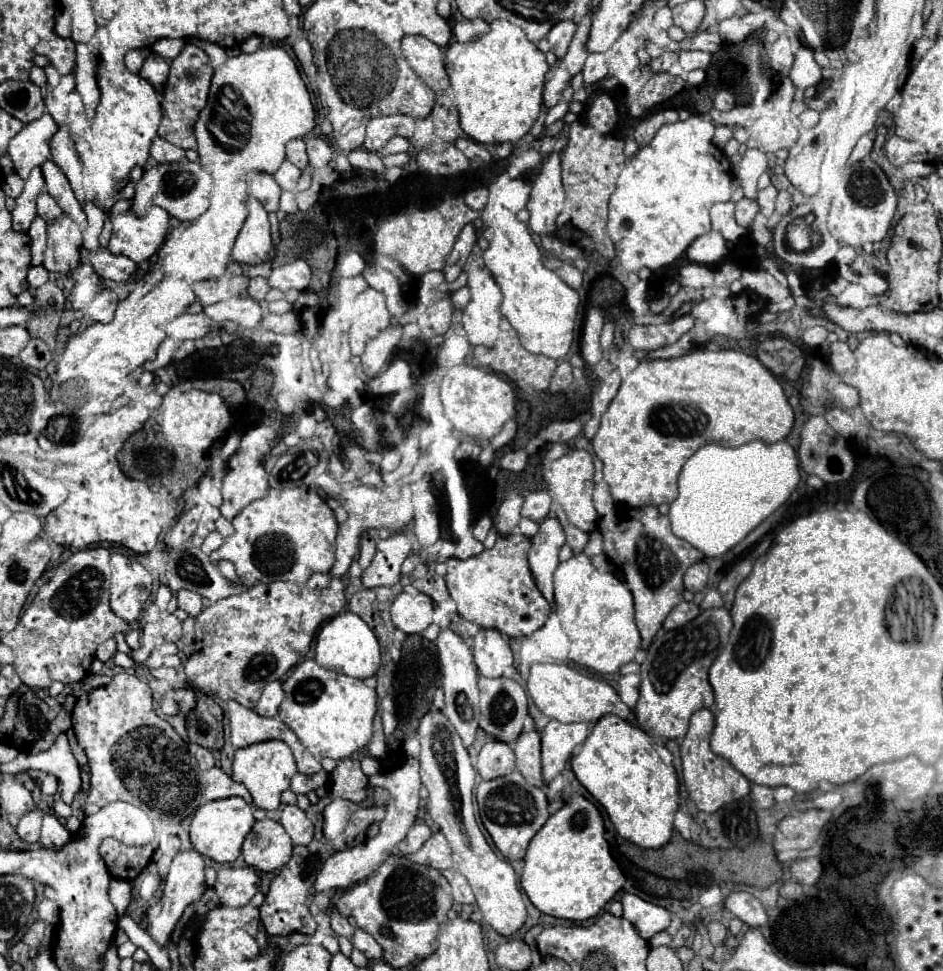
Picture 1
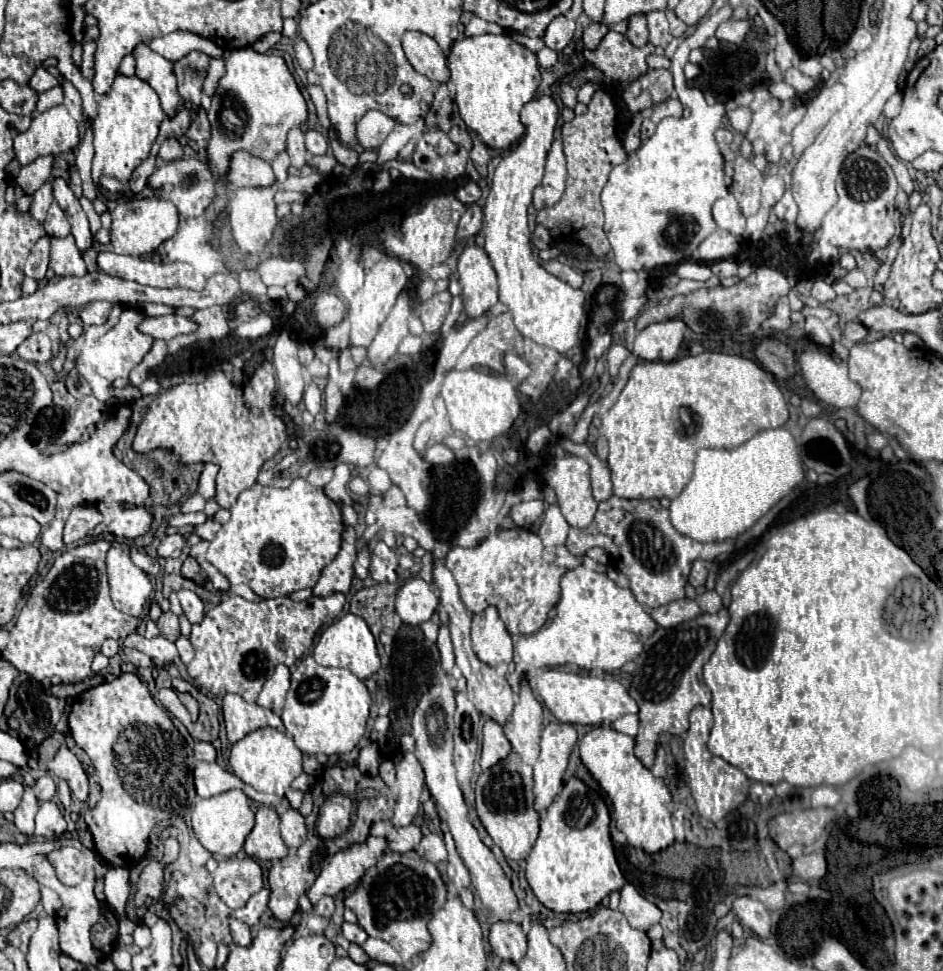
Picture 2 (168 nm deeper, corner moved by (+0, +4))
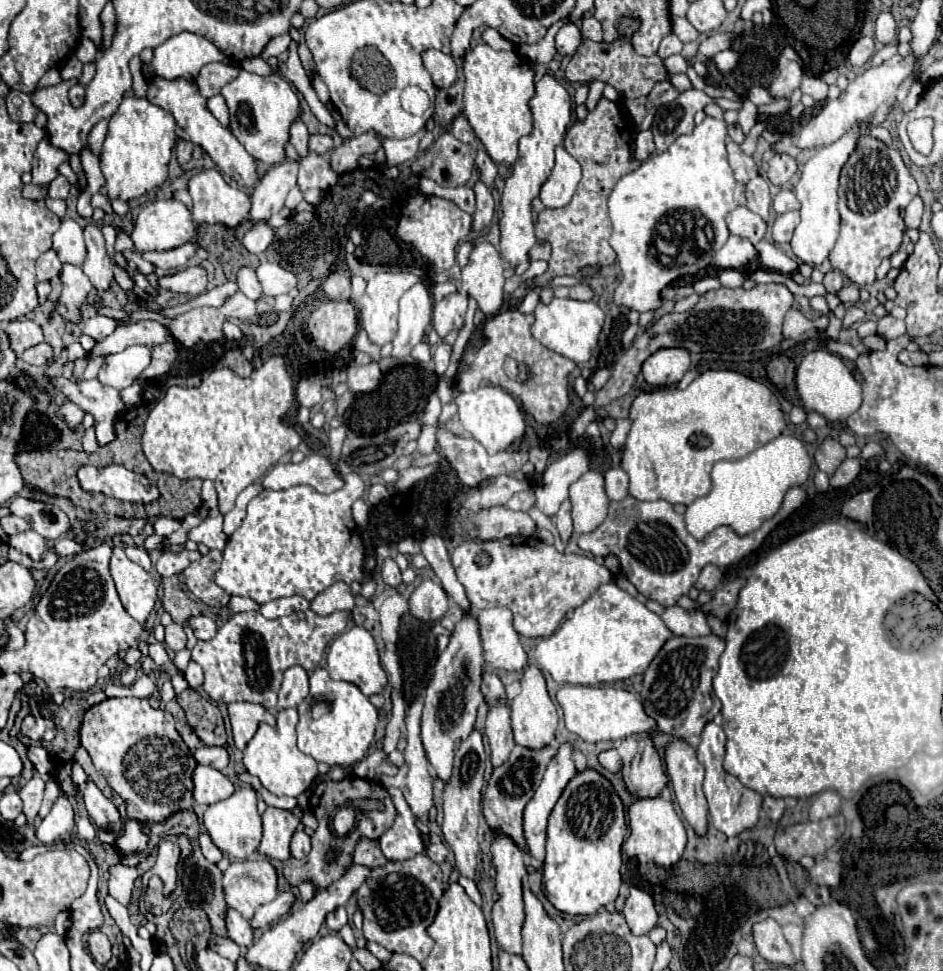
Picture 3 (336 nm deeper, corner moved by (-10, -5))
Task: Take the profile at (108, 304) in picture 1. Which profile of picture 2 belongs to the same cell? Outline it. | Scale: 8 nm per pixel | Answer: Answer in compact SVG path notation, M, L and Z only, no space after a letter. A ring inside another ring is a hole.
M93 301L93 303L83 307L79 317L85 325L101 325L101 323L107 321L107 317L111 313L111 307L113 305L109 301Z

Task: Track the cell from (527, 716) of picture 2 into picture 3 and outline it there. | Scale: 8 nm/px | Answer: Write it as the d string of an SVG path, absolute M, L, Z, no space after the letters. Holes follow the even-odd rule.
M527 666L523 672L521 694L517 698L513 698L513 702L511 702L511 722L513 722L515 744L519 744L519 746L525 746L529 750L541 750L555 740L557 712L547 694L545 678L543 678L541 670L537 670L535 666Z

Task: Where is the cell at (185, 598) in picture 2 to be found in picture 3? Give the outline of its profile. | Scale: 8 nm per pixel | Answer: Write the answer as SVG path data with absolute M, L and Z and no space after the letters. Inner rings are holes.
M191 616L189 626L193 628L193 632L195 632L195 636L199 640L211 640L215 636L215 632L217 632L215 620L209 618L209 616Z

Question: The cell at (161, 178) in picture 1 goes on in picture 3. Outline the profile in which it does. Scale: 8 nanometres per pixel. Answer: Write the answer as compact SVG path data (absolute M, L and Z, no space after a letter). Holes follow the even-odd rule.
M215 168L191 176L187 188L193 198L191 216L195 224L237 226L249 214L247 194L229 186Z

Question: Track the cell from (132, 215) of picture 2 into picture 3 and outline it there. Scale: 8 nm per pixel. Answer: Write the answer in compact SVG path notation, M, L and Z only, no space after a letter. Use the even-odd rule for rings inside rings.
M157 200L145 206L135 222L131 240L139 252L163 252L183 246L195 236L195 224L185 204L177 200Z

